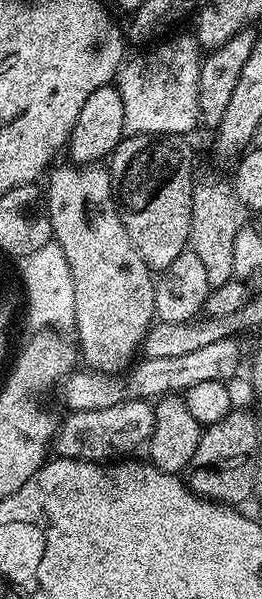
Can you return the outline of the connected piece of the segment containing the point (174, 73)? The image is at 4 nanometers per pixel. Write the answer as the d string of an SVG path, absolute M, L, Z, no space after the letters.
M191 33L179 35L176 39L171 38L156 42L147 49L152 51L147 51L136 59L128 58L120 66L117 72L117 86L121 93L121 101L125 105L124 132L132 135L187 137L195 126L200 126L197 105L201 62L199 41Z

